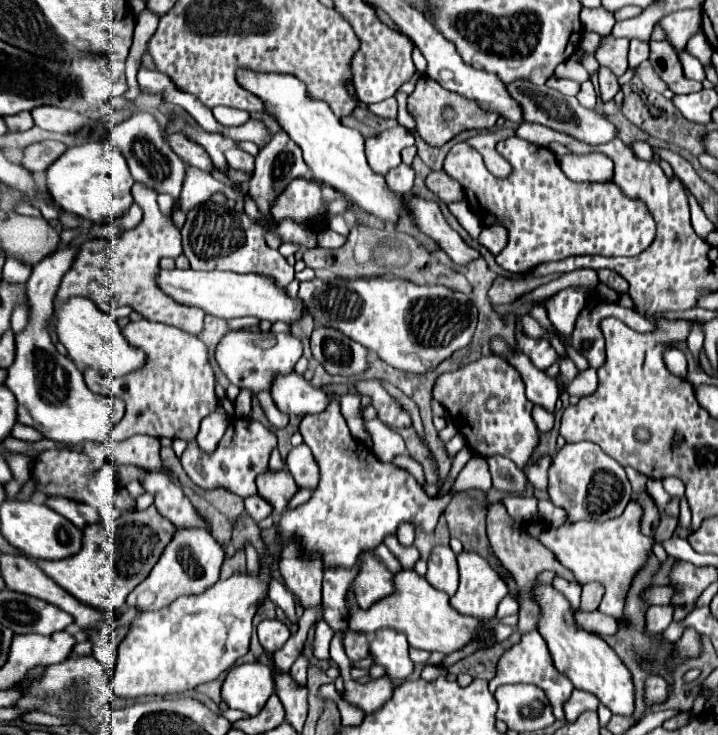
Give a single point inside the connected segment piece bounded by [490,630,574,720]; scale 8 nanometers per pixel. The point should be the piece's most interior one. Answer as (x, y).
(529, 662)

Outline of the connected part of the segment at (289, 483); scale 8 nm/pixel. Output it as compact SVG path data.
M288 470L260 474L256 486L258 486L258 494L274 508L274 512L284 512L290 498L298 492L298 484L294 482Z

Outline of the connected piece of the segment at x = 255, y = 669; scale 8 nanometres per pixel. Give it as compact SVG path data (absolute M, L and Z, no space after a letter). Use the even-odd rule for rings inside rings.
M260 662L234 666L222 686L222 700L248 716L258 714L274 694L272 668Z

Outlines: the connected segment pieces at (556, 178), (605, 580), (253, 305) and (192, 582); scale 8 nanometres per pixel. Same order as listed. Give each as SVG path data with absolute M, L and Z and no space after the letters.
M518 136L500 140L496 144L496 148L514 168L512 174L504 180L490 174L484 166L482 154L478 150L474 150L472 146L468 146L466 142L452 146L452 150L448 152L448 156L444 160L444 170L462 184L464 194L482 226L502 224L508 230L508 244L496 256L496 264L502 266L506 272L526 276L538 264L564 260L568 256L594 256L594 254L598 254L598 256L636 256L654 242L656 222L654 222L648 206L640 200L630 200L620 190L620 186L616 186L614 182L576 184L566 178L566 174L562 172L558 160L556 160L556 154L550 148L536 146Z
M630 502L622 516L606 522L578 522L570 526L552 528L546 524L532 524L530 534L536 536L546 548L554 552L558 562L574 572L576 580L580 584L584 582L602 582L606 586L606 594L600 604L600 612L614 616L622 620L622 608L624 608L624 594L630 586L630 580L638 566L642 566L648 558L648 552L652 550L652 538L644 536L640 532L640 516L642 508L636 502Z
M160 268L156 274L156 284L158 288L174 298L180 304L186 306L198 306L206 314L218 316L218 318L242 318L242 316L256 316L262 320L270 322L292 322L298 320L300 314L304 312L302 302L296 298L288 298L284 290L280 290L272 278L264 278L258 274L236 274L236 272L202 272L202 270L164 270Z
M176 528L172 542L168 542L160 560L148 574L148 578L142 584L138 584L134 588L134 592L128 596L126 606L134 606L134 608L138 608L138 612L160 610L180 596L202 594L208 586L212 586L218 580L222 560L224 560L224 552L222 552L220 544L210 536L208 530Z

